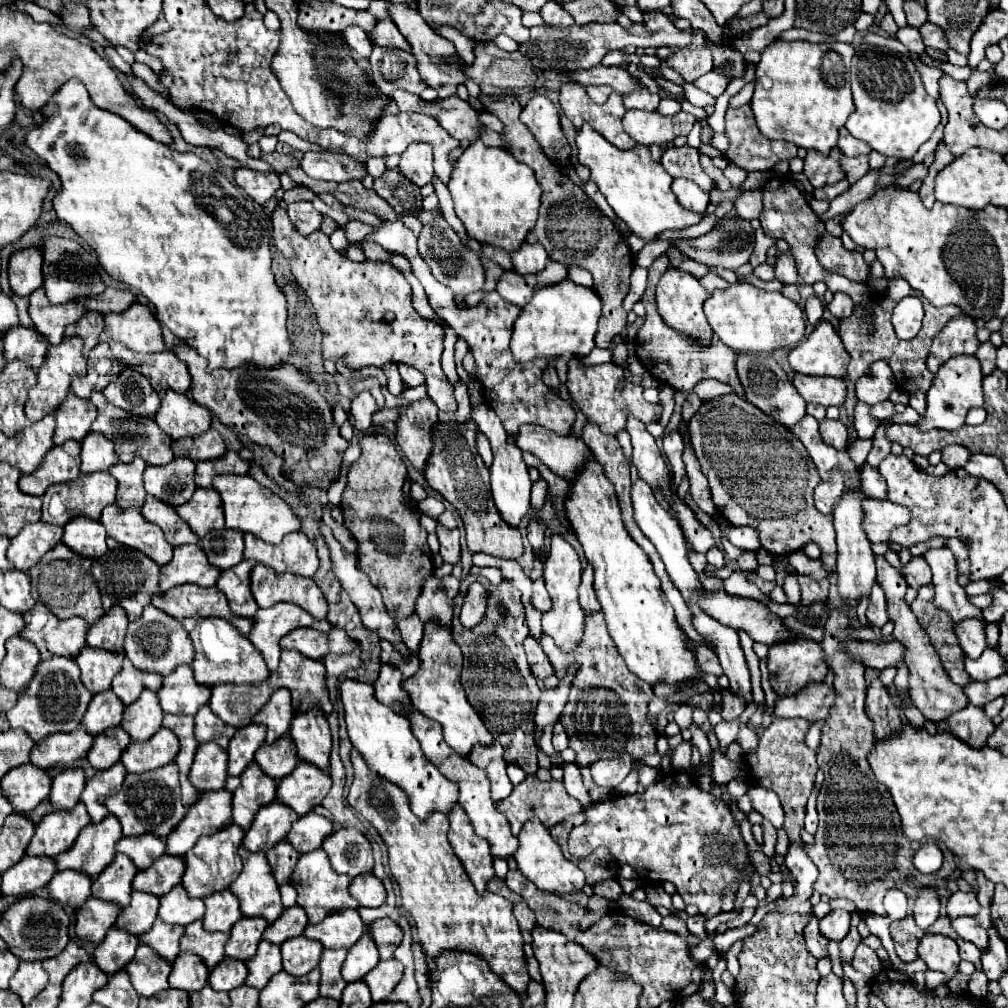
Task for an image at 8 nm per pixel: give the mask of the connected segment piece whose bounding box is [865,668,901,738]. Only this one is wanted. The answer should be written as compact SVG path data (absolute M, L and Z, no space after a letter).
M867 668L865 680L867 680L865 712L875 724L875 738L887 738L889 730L899 730L901 726L899 708L889 698L885 686L879 682L879 670Z

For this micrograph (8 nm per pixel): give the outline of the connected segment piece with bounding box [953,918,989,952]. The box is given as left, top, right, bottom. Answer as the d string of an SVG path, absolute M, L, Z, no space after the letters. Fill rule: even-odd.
M957 918L957 920L953 922L953 928L957 930L957 934L959 934L961 938L973 942L981 952L987 950L987 938L989 938L989 934L987 934L987 930L981 928L973 918Z

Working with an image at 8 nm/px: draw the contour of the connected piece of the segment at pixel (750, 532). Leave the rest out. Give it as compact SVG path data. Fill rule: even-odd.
M727 526L725 538L727 538L733 546L739 546L739 548L743 548L743 550L759 550L759 548L761 548L757 530L753 530L753 528Z

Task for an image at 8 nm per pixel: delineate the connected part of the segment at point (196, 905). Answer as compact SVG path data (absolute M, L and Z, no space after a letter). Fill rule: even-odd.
M177 884L171 892L161 896L159 900L161 900L159 916L171 924L187 926L193 920L201 920L205 914L203 900L187 898L187 890L183 890L181 884Z

